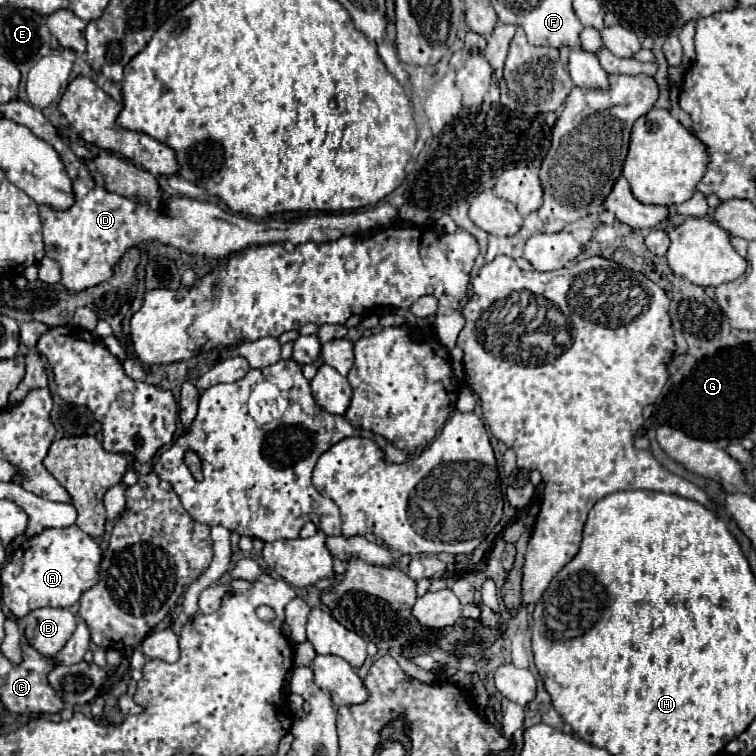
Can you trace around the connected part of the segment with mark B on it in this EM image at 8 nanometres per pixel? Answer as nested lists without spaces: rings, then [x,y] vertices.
[[[37,608],[23,622],[29,644],[41,654],[53,656],[75,632],[77,616],[69,608]]]

